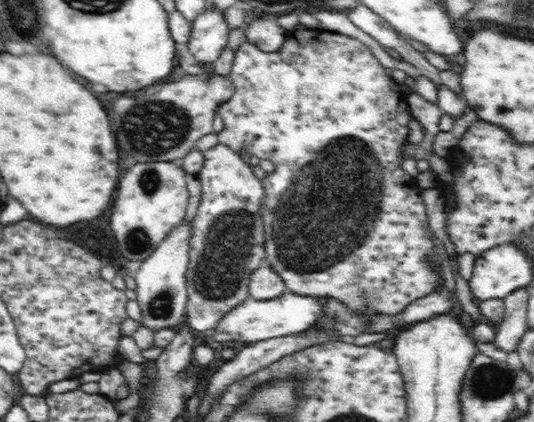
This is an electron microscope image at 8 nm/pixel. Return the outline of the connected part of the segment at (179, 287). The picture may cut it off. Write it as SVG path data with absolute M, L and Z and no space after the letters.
M187 222L181 226L178 224L167 238L159 243L159 246L151 253L151 256L141 261L141 266L136 271L137 303L143 312L142 326L157 332L162 329L175 329L184 323L184 312L188 300L186 276L189 273L189 252L191 248L193 230L189 234Z

